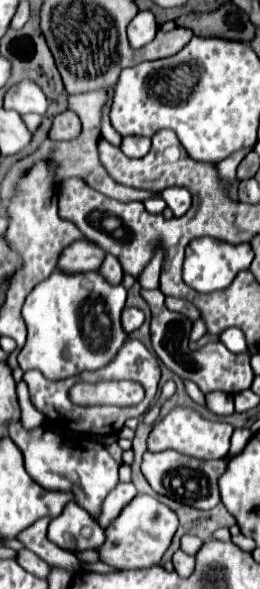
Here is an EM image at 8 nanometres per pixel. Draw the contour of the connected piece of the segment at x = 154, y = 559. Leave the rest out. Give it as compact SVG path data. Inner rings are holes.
M138 494L114 520L114 524L106 530L106 542L102 544L100 558L102 562L116 566L118 570L130 568L146 568L160 562L162 554L172 542L172 536L178 528L178 516L162 502L152 496Z

